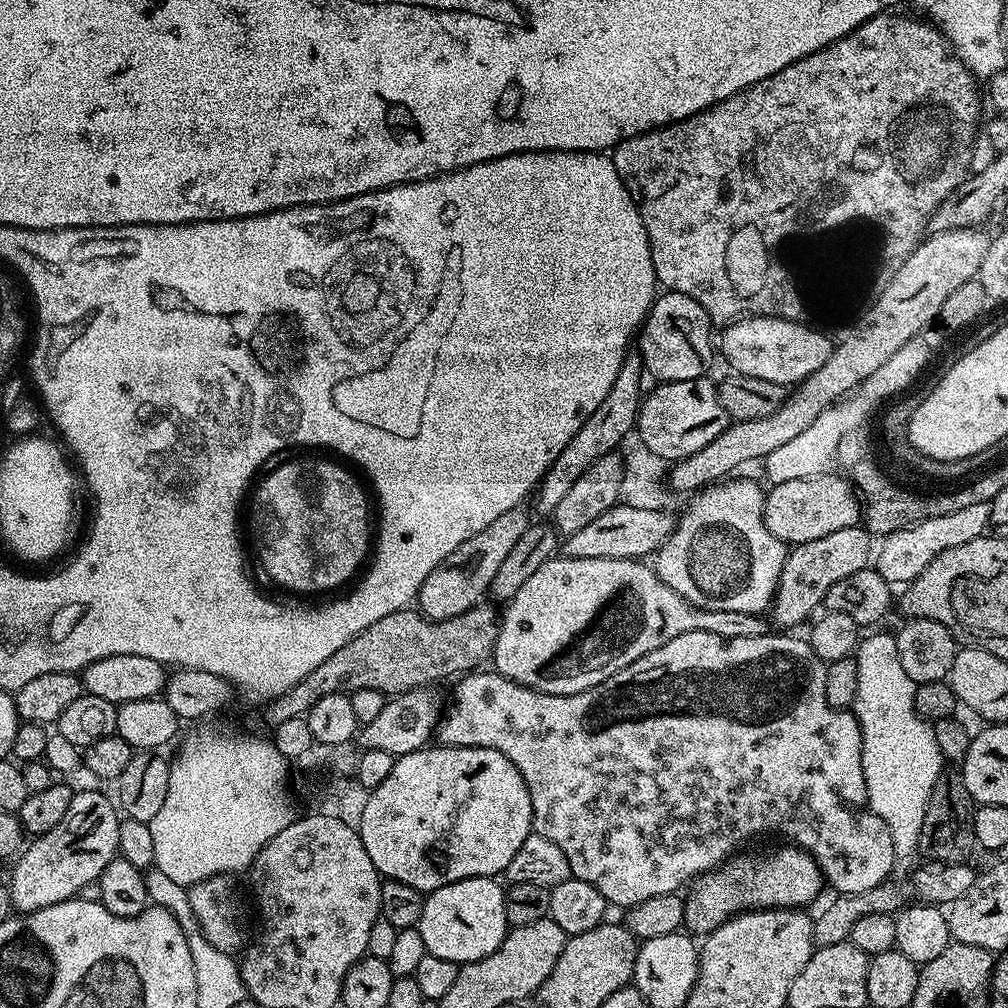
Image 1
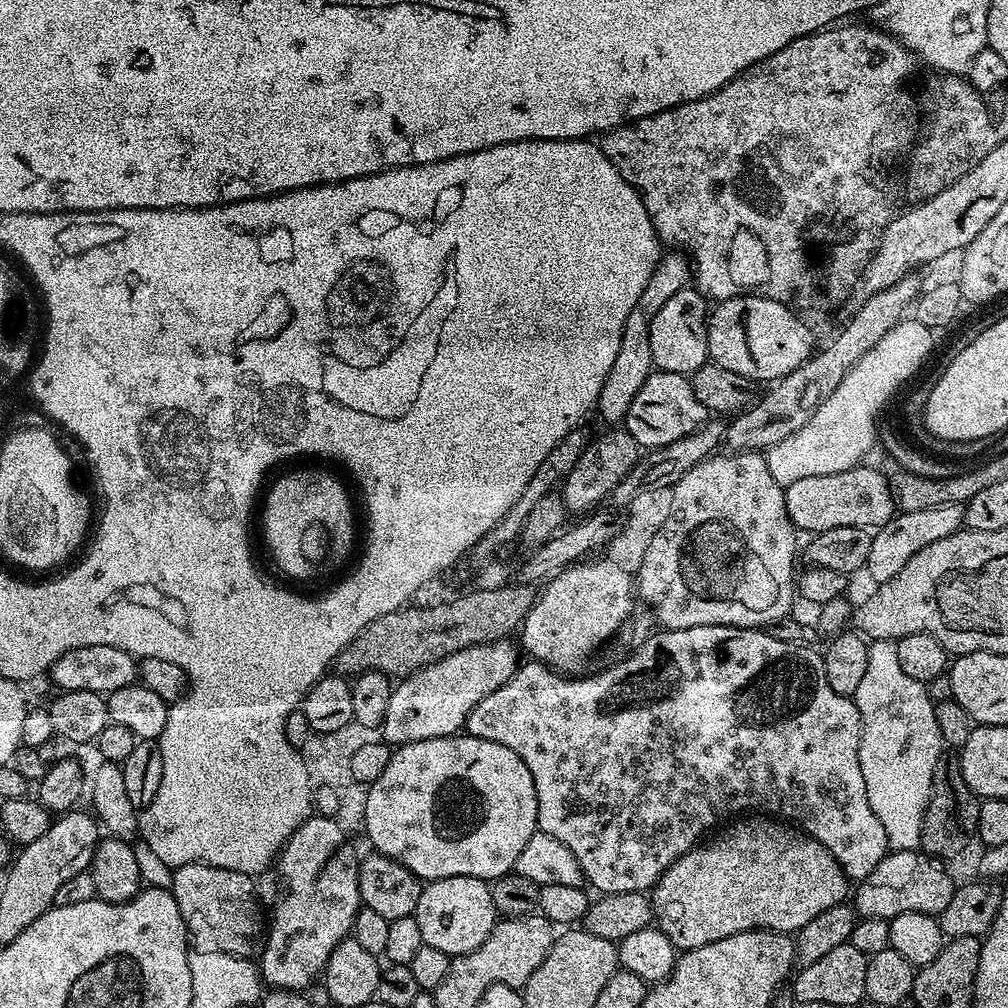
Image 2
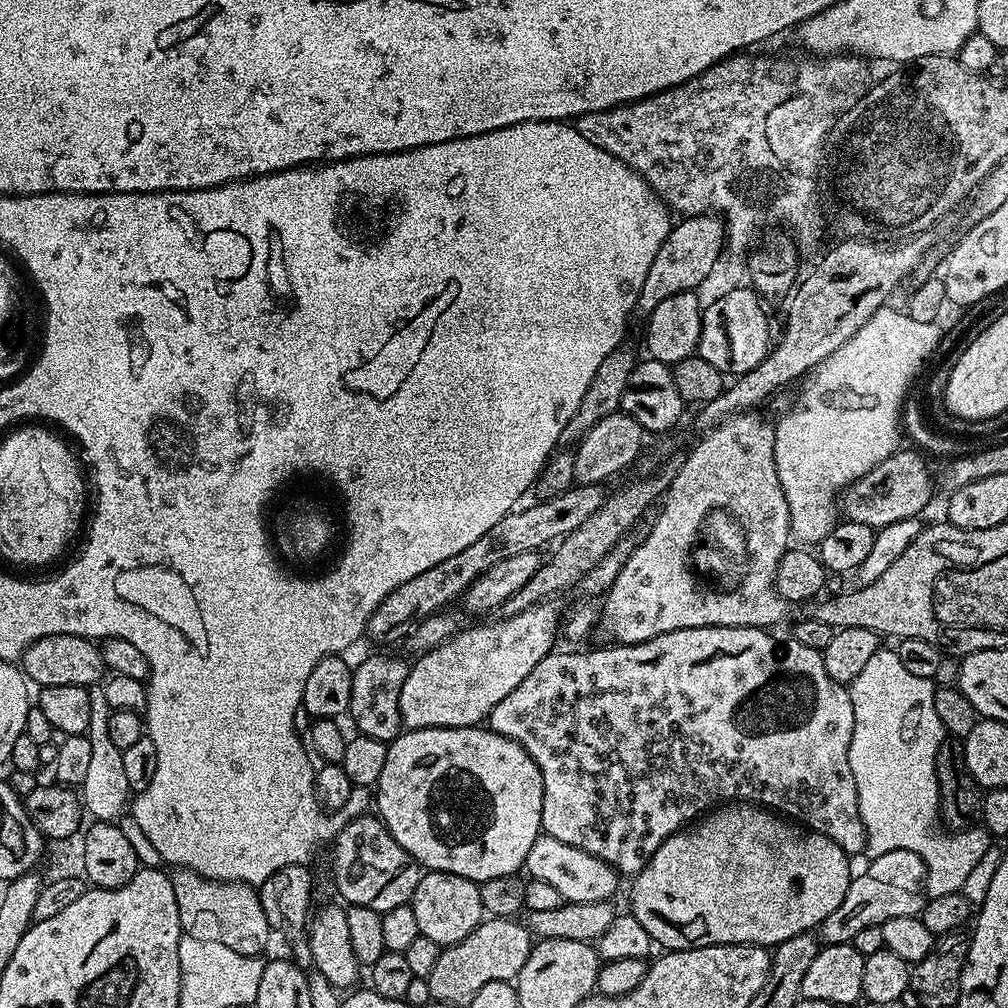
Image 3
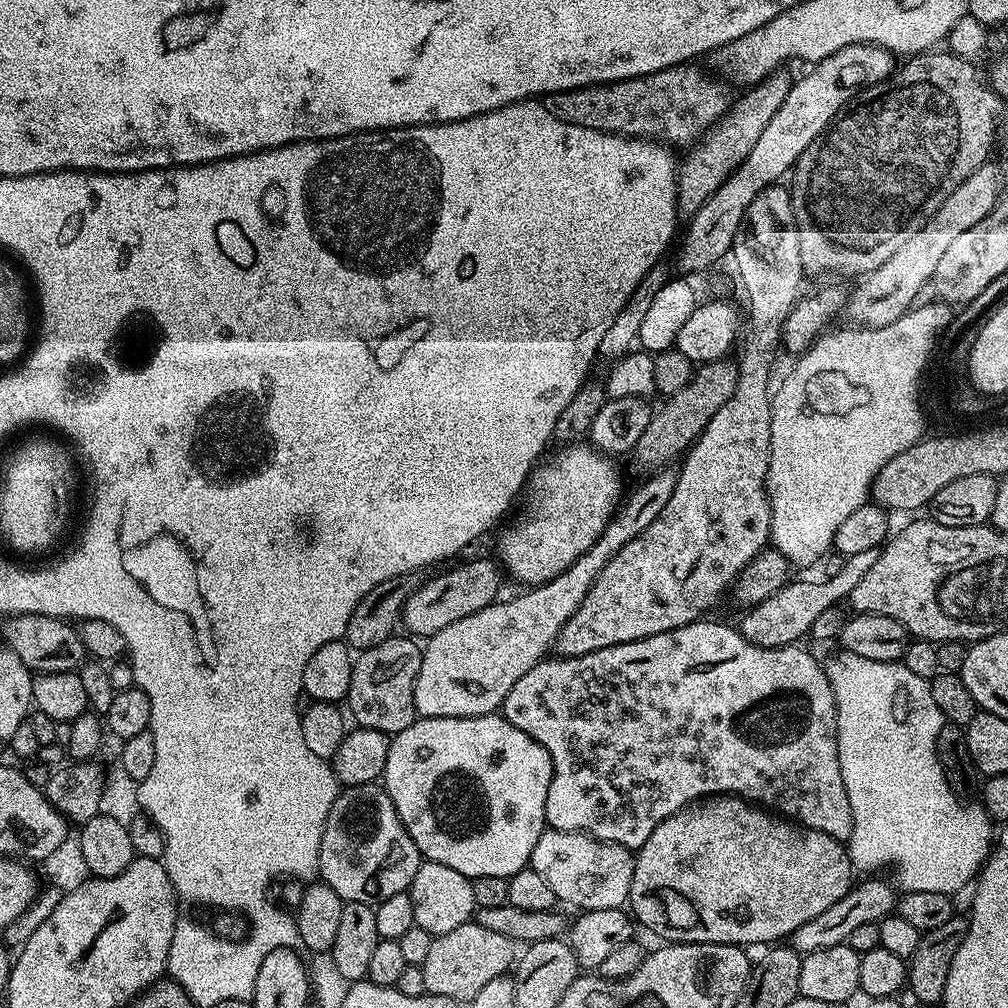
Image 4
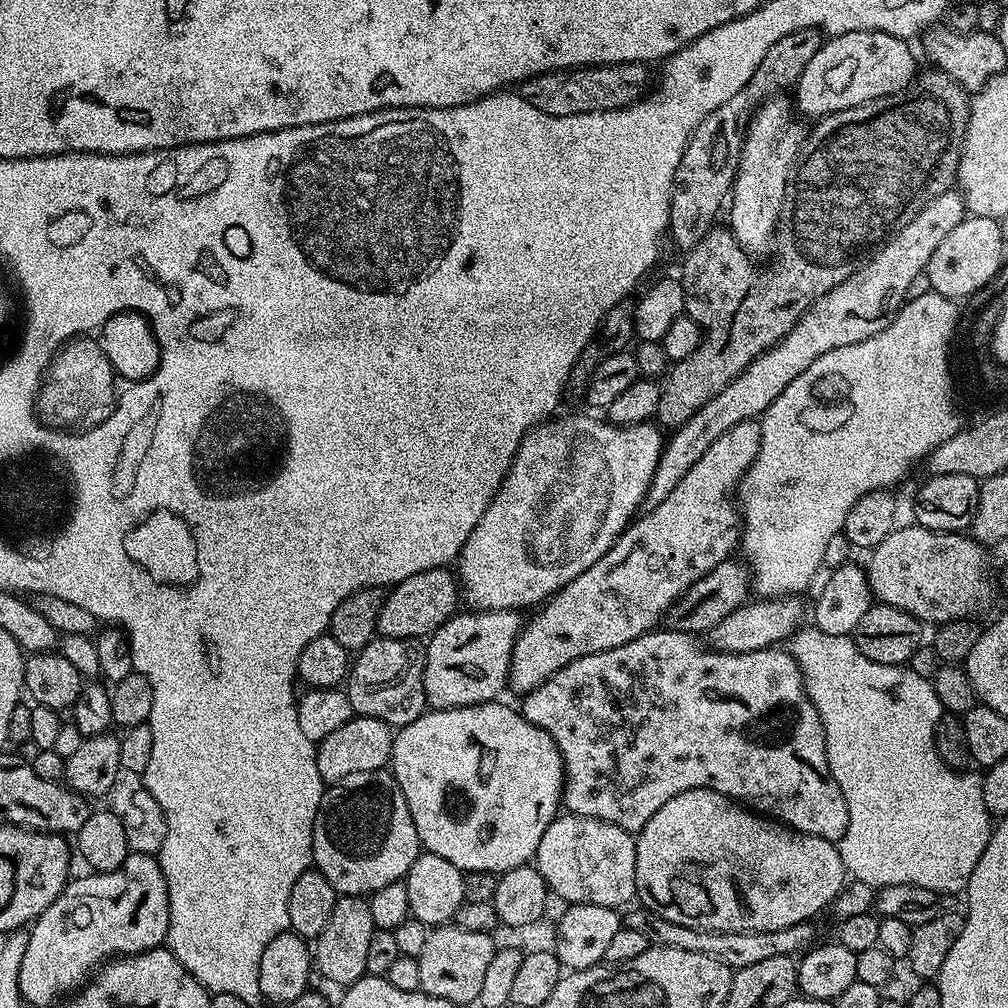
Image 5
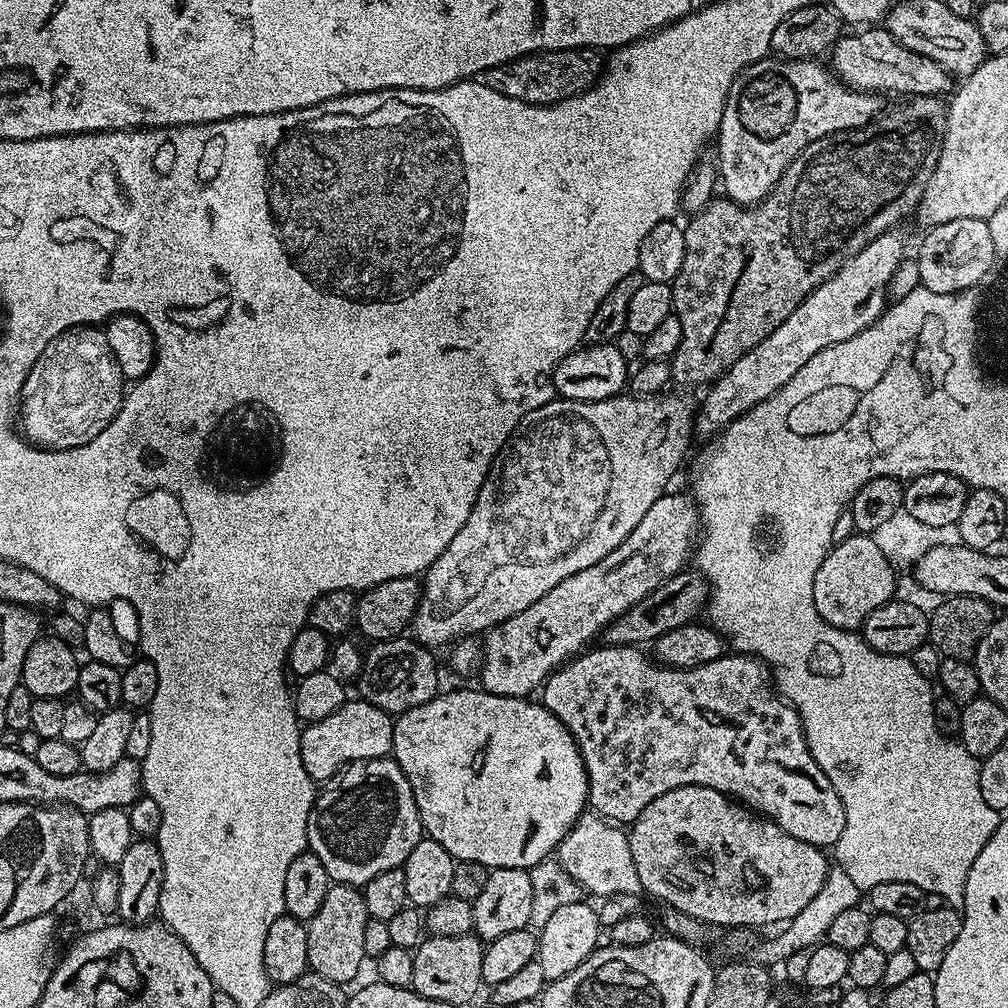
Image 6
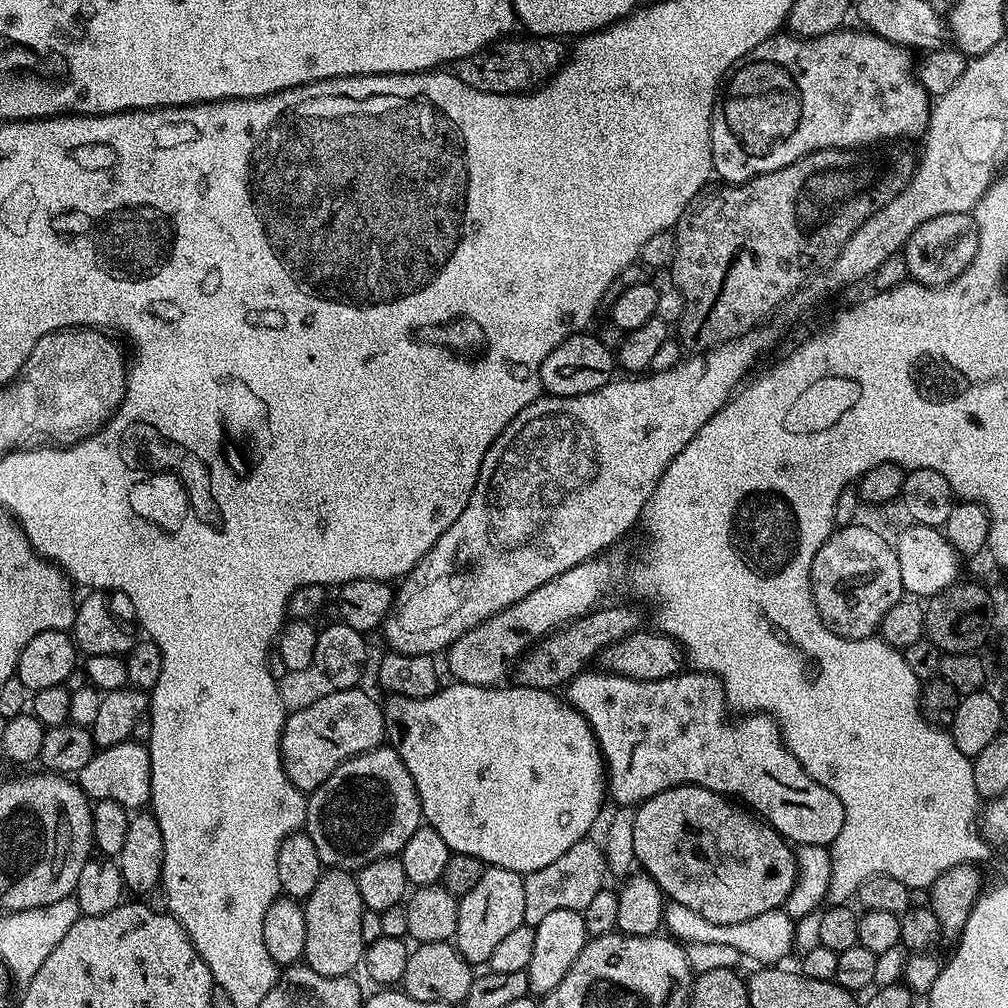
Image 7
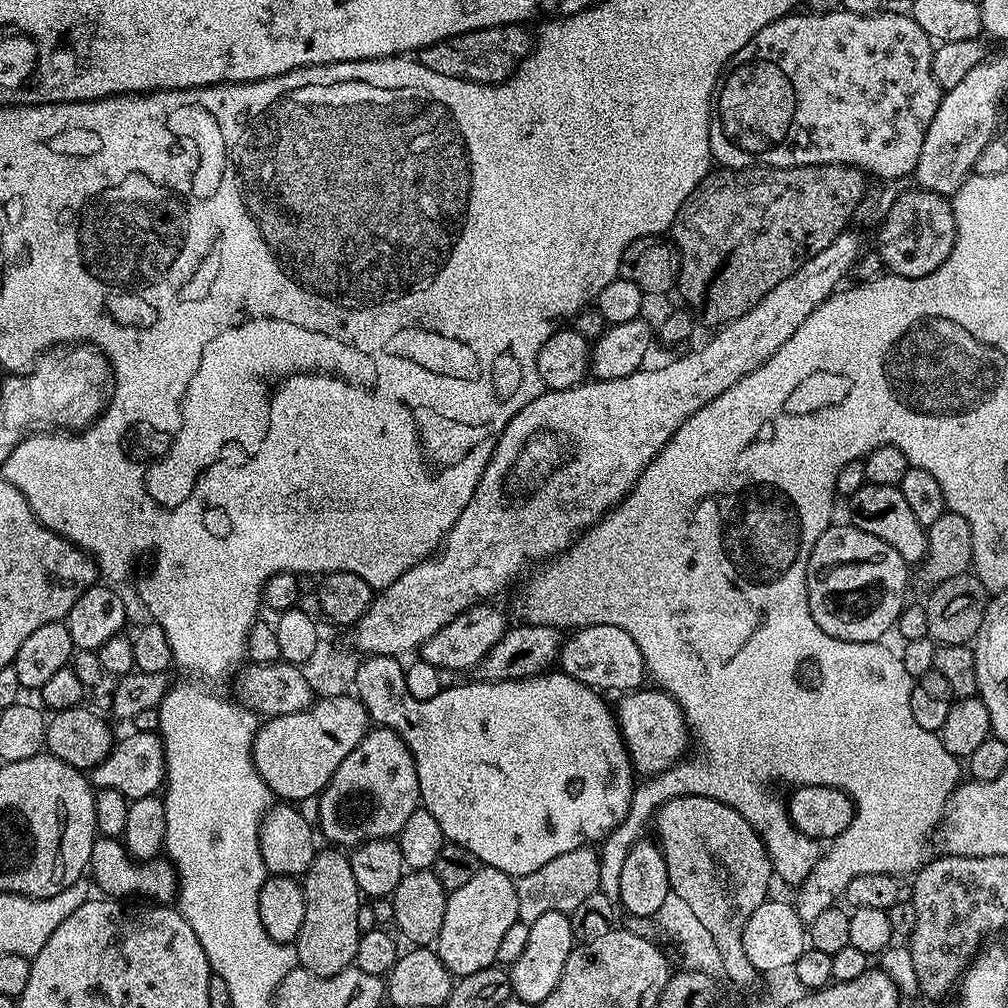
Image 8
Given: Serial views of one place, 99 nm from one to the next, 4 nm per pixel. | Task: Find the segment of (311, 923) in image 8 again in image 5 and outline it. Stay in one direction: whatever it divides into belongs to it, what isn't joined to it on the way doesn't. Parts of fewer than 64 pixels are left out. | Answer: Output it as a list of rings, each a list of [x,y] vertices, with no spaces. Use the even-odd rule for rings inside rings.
[[[337,895],[334,914],[326,922],[326,930],[314,941],[314,968],[332,984],[347,986],[360,980],[366,974],[366,954],[370,943],[370,934],[376,932],[374,918],[370,918],[368,900],[362,896]]]

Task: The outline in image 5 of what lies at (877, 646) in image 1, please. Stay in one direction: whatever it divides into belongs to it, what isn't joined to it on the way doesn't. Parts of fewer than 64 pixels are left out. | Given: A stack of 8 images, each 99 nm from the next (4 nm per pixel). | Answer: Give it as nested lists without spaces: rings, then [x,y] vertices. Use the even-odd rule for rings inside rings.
[[[815,626],[797,628],[792,639],[787,641],[786,648],[798,662],[800,672],[804,675],[804,689],[807,690],[808,696],[814,702],[814,706],[822,718],[830,774],[834,774],[834,782],[838,782],[838,786],[842,790],[842,798],[846,798],[846,810],[848,812],[864,812],[864,876],[880,876],[880,889],[891,884],[913,884],[941,894],[963,893],[970,882],[970,874],[974,874],[974,866],[978,866],[978,858],[982,858],[982,850],[986,850],[988,839],[992,837],[994,820],[986,810],[986,801],[982,799],[981,777],[979,775],[959,776],[952,769],[955,767],[949,766],[936,752],[934,730],[940,721],[942,709],[938,702],[938,694],[934,694],[931,680],[922,678],[909,666],[874,662],[870,658],[866,658],[866,654],[862,654],[862,650],[858,650],[851,635],[831,636],[818,630]]]

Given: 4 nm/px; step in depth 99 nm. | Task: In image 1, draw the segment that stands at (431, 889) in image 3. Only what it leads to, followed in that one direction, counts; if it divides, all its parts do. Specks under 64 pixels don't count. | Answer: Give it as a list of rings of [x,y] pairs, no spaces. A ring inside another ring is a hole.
[[[475,876],[447,884],[424,896],[418,927],[422,934],[422,942],[426,942],[429,956],[446,958],[449,962],[462,965],[478,962],[482,958],[494,954],[494,950],[498,950],[498,946],[502,946],[504,936],[510,930],[510,925],[506,918],[506,902],[504,901],[506,888],[505,885],[500,885],[500,882],[499,879],[491,876]]]

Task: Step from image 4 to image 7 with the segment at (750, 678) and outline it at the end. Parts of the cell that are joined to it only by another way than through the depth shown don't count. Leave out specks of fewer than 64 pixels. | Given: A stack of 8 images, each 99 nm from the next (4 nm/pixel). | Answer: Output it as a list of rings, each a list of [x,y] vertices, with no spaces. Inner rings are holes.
[[[684,670],[661,680],[635,680],[619,672],[580,672],[566,685],[566,699],[590,726],[604,758],[606,792],[616,806],[639,806],[667,788],[697,784],[721,796],[743,802],[775,832],[793,845],[831,845],[842,829],[844,807],[826,786],[814,782],[790,754],[780,734],[780,725],[767,714],[744,714],[740,720],[724,720],[724,685],[710,672]]]

